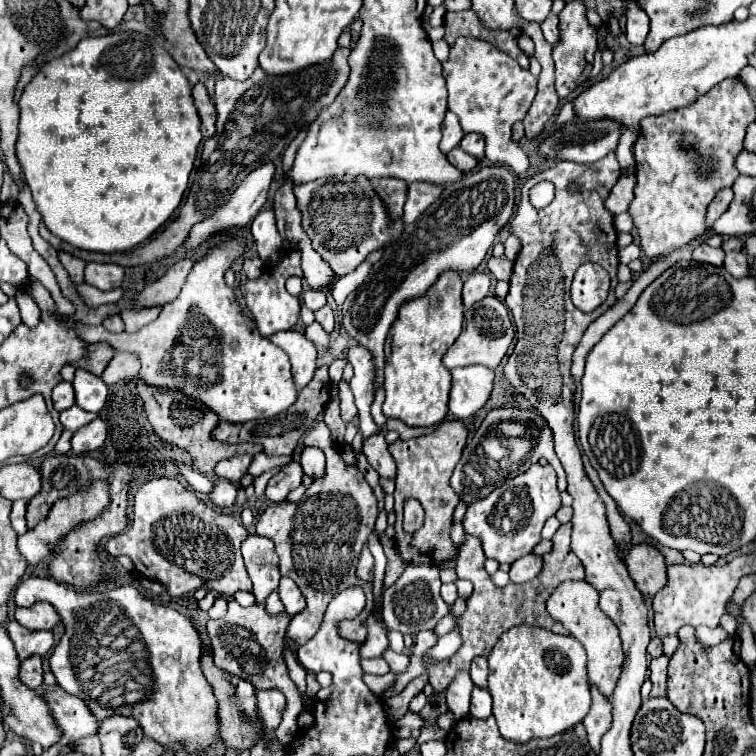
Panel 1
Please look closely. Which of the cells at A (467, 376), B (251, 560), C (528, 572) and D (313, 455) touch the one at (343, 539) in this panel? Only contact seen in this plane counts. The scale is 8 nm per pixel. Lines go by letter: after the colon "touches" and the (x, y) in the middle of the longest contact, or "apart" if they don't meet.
A: apart
B: touches (275, 549)
C: apart
D: touches (324, 456)

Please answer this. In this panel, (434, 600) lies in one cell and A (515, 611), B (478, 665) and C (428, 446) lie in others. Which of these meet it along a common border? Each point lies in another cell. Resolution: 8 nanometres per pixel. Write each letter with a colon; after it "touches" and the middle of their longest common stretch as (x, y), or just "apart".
A: touches (424, 630)
B: apart
C: touches (422, 564)

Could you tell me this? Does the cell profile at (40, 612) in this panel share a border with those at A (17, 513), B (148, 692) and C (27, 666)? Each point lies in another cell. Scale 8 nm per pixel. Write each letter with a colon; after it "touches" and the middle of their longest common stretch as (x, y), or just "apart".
A: apart
B: touches (46, 602)
C: apart

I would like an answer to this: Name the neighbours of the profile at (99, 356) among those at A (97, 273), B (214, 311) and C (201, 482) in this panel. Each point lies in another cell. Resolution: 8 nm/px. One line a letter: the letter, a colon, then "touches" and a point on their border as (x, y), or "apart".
A: apart
B: touches (104, 342)
C: apart

